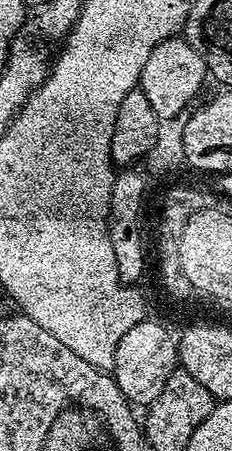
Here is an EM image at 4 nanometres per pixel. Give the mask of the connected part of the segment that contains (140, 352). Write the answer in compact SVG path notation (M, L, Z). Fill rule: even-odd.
M146 318L133 326L126 334L122 334L122 342L118 342L118 350L114 350L114 366L110 375L116 381L118 390L133 406L147 406L162 394L162 386L166 386L166 378L178 366L178 340L164 324L152 318Z

